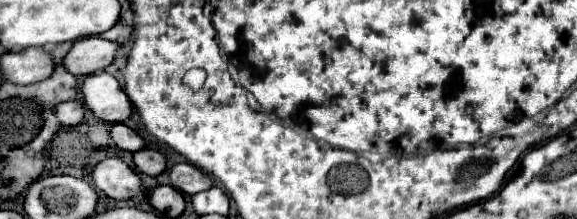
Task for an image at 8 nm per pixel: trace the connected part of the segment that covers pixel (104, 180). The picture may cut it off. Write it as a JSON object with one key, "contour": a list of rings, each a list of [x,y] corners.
{"contour":[[[110,157],[100,161],[92,169],[92,181],[96,189],[104,191],[112,199],[130,199],[134,195],[144,193],[140,177],[118,157]]]}

